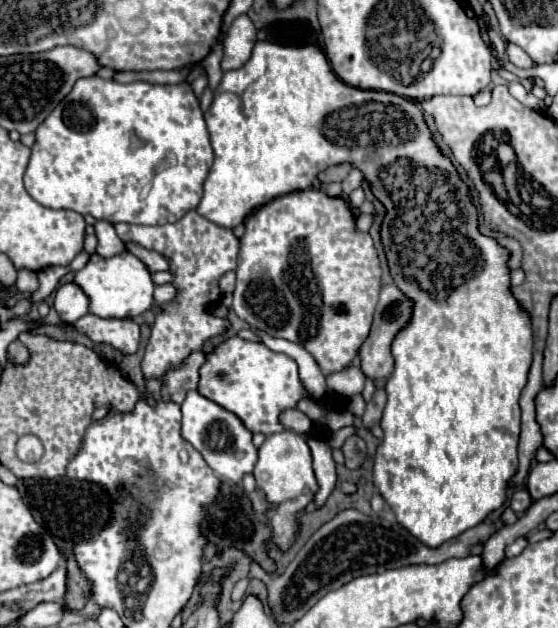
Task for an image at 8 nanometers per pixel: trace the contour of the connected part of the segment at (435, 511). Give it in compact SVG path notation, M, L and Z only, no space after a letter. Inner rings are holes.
M258 41L252 57L234 71L226 71L222 77L222 83L214 91L214 101L210 109L204 113L208 131L210 131L210 143L214 149L214 165L204 181L204 195L198 205L198 213L206 217L208 221L222 225L222 227L236 227L240 225L248 213L252 213L256 207L272 201L274 197L294 193L294 191L304 191L312 185L312 181L318 177L320 171L340 165L340 163L350 163L352 167L360 169L364 173L364 181L370 183L372 195L386 207L384 221L380 225L380 241L388 259L390 275L396 283L396 287L412 301L412 317L404 329L398 331L398 335L392 341L392 357L396 361L394 373L386 381L386 407L384 415L380 421L380 427L384 431L382 445L376 451L376 461L374 461L374 485L378 487L380 495L384 501L390 505L394 511L398 523L406 527L416 539L420 541L448 541L460 535L462 531L482 523L482 519L492 513L494 509L502 507L506 501L506 491L508 491L508 481L516 473L516 445L518 445L518 435L520 435L520 407L518 407L518 397L520 391L524 389L528 369L532 363L532 321L530 313L522 307L522 303L514 297L512 287L510 287L510 273L512 269L508 267L510 251L502 247L494 237L482 235L478 229L478 207L474 205L472 193L466 185L466 181L460 177L458 169L452 165L450 157L446 157L440 147L434 141L432 129L426 125L424 115L416 107L412 99L402 99L396 97L394 93L384 93L384 91L362 91L356 87L346 85L342 79L336 77L332 71L326 55L318 45L302 45L302 47L292 47L292 45L278 45L272 41Z

